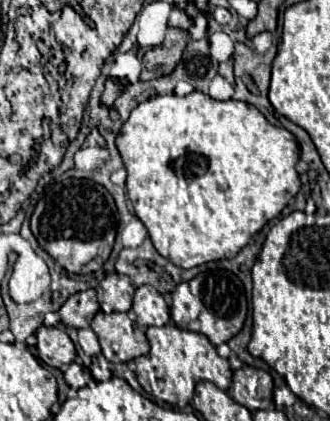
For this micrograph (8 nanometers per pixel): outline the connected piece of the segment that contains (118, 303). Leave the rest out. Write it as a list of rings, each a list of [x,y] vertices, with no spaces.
[[[114,273],[106,276],[96,288],[96,292],[103,312],[128,312],[132,308],[134,286],[124,274]]]

